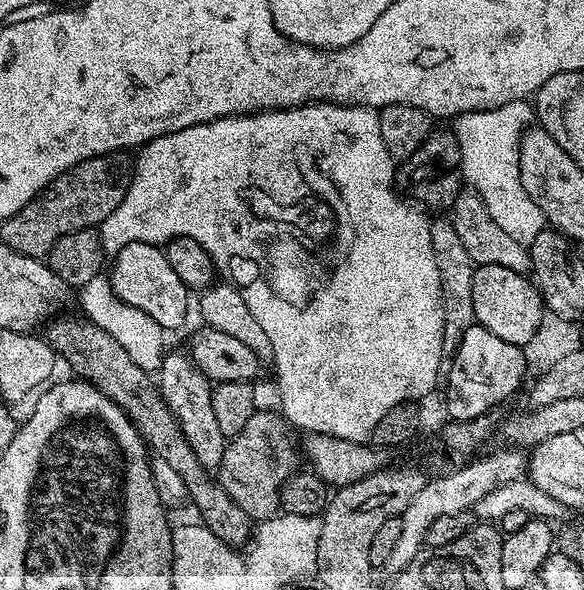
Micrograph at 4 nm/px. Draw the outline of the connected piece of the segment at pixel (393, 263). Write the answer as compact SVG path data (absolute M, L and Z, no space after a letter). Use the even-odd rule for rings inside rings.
M311 102L302 105L300 108L275 108L272 112L251 112L244 116L225 116L219 120L204 122L200 126L188 126L184 130L176 130L167 136L158 136L155 140L151 140L150 143L142 145L140 151L137 153L137 156L139 155L138 161L135 159L132 164L130 185L124 194L124 202L120 202L120 206L116 206L116 210L112 210L112 214L108 214L108 218L100 226L102 250L106 254L118 253L125 244L132 242L144 242L164 246L173 236L196 238L196 242L200 242L210 251L215 269L219 273L227 272L230 275L227 276L229 283L237 288L238 293L244 298L244 302L248 302L248 310L252 310L252 315L256 317L256 322L260 322L264 334L268 334L272 361L274 360L274 368L278 371L278 388L282 391L283 409L281 408L281 411L285 415L286 423L295 429L302 428L301 431L303 433L319 432L320 434L328 434L336 438L359 442L369 441L373 437L376 430L376 422L380 422L380 418L384 418L384 414L388 414L388 410L392 410L392 406L421 401L421 396L428 395L437 384L439 387L440 376L438 380L438 371L441 368L443 371L444 368L442 347L444 346L444 326L446 323L444 322L444 310L442 309L440 270L436 270L436 258L432 254L432 238L430 237L431 217L421 207L415 206L409 199L403 198L395 191L396 161L390 152L382 152L383 144L378 144L379 132L374 132L374 128L380 128L380 118L375 109L361 108L358 104L323 104L321 102ZM318 140L330 140L330 148L322 148L322 160L310 160L310 156L314 156L314 148L318 148Z

